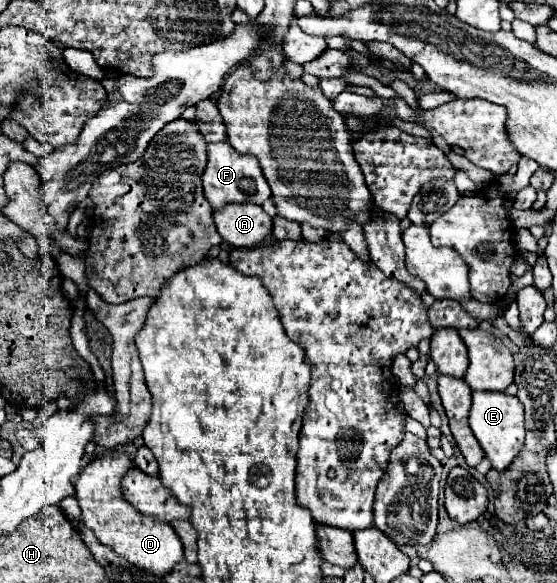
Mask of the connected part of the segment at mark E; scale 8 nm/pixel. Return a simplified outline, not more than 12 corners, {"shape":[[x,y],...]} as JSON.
{"shape":[[472,392],[470,428],[496,470],[524,442],[516,396]]}

